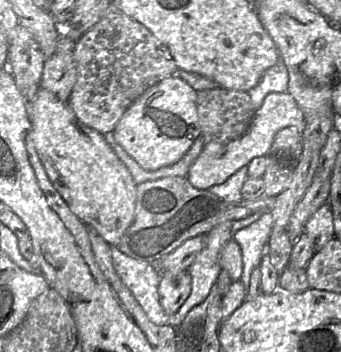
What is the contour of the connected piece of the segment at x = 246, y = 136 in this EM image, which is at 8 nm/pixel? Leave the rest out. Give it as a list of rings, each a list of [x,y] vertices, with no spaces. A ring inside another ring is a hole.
[[[289,92],[269,93],[264,98],[262,105],[254,111],[250,126],[241,137],[227,145],[214,142],[204,145],[199,156],[189,168],[186,176],[188,181],[198,189],[208,189],[222,184],[253,158],[268,155],[276,133],[285,127],[296,128],[302,133],[305,128],[305,116]]]

